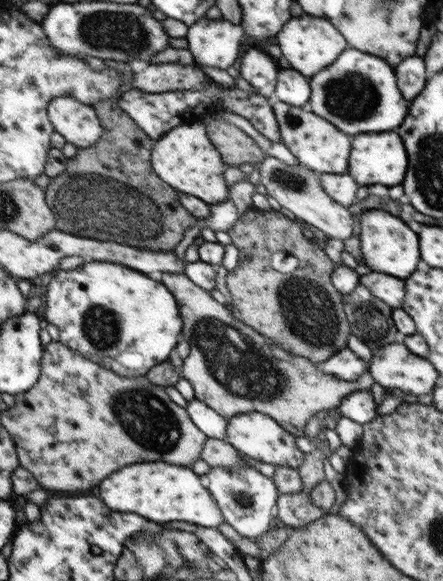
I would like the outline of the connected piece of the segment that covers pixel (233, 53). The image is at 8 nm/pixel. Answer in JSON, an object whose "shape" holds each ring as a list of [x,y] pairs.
{"shape":[[[204,16],[188,27],[185,38],[196,65],[226,70],[238,60],[244,34],[241,24]]]}

